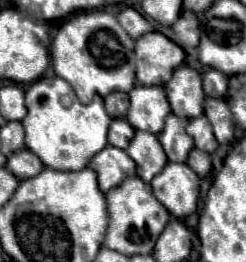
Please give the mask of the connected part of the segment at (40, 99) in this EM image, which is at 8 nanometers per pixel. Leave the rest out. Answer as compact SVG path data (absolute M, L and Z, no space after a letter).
M42 77L26 89L26 149L36 153L40 161L56 171L80 171L88 161L106 147L110 115L102 107L102 97L96 95L90 103L80 103L74 89L62 77Z

